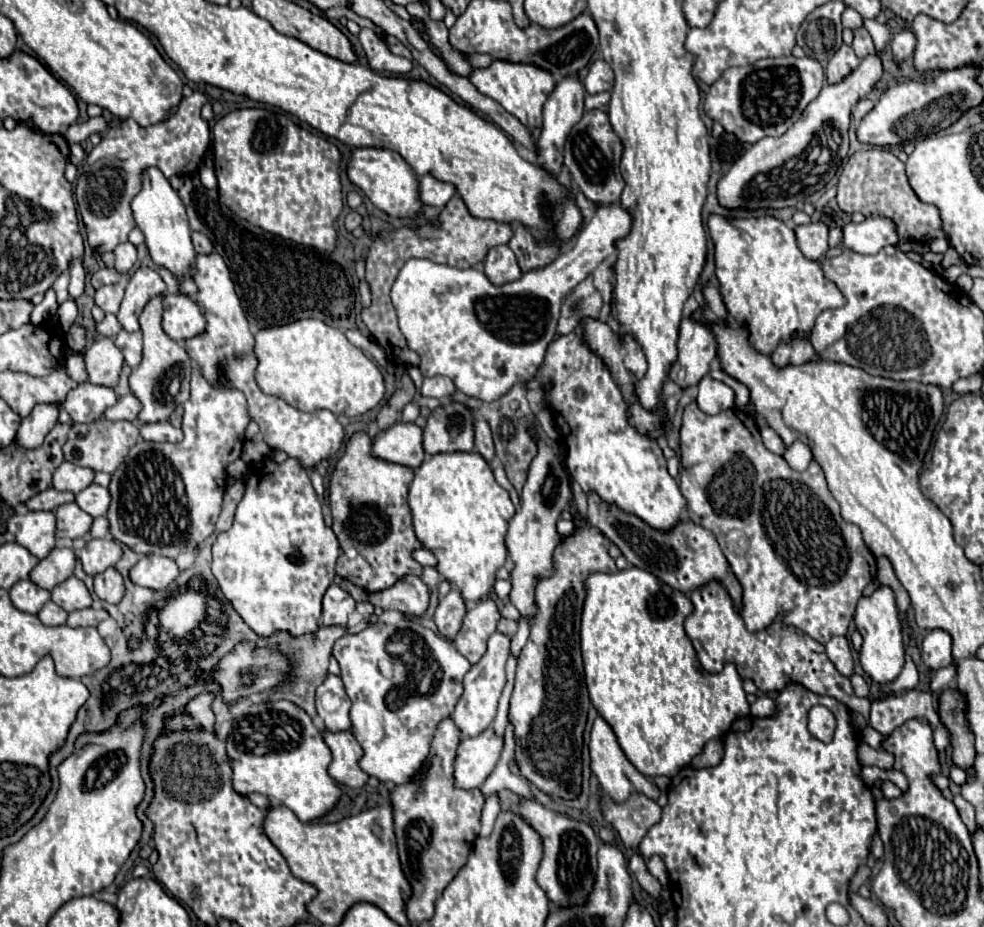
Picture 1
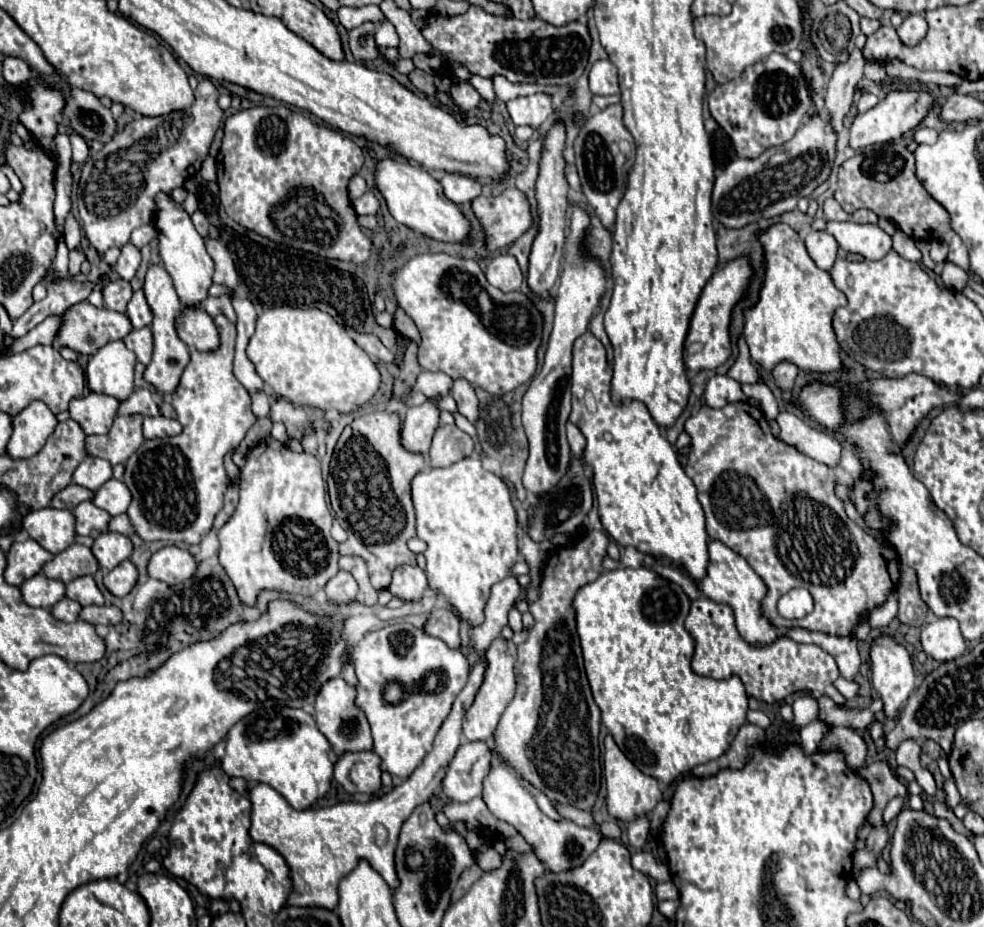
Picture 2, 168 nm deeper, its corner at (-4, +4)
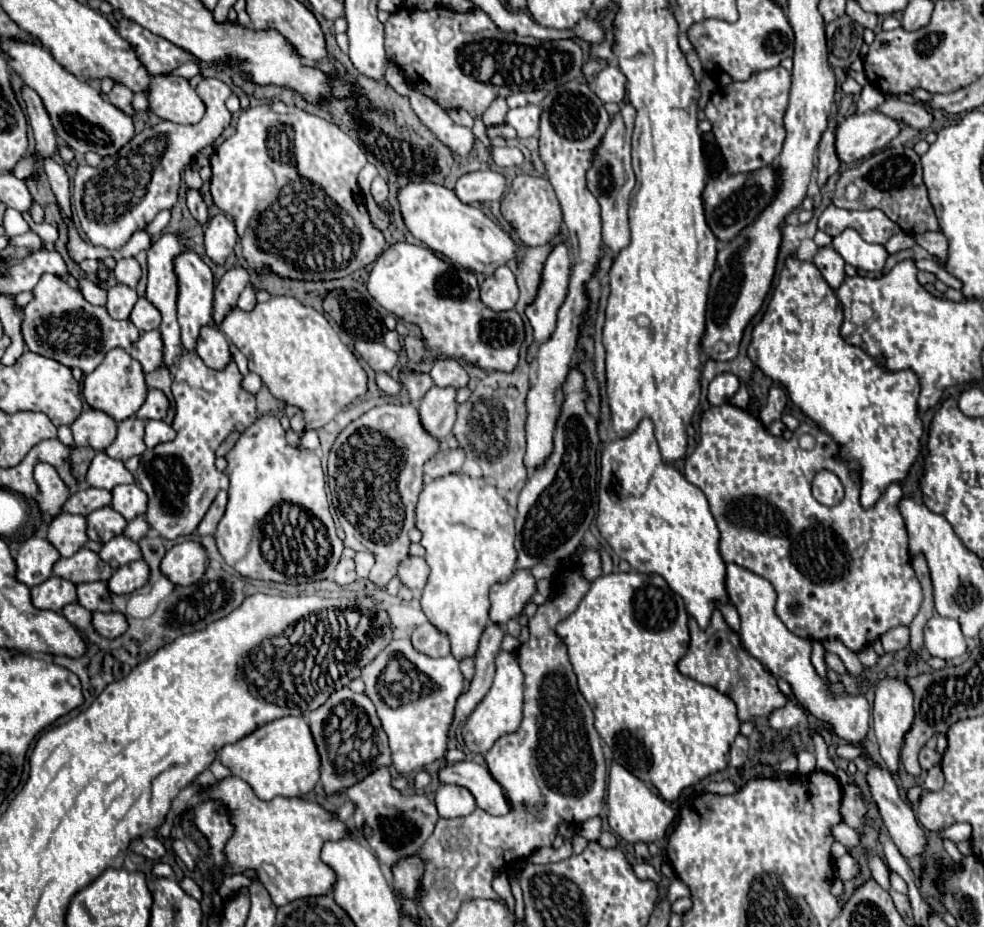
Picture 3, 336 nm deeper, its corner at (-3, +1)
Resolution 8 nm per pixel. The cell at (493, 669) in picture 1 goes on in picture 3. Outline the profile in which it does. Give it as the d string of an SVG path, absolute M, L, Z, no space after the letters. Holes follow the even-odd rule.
M500 650L496 658L496 678L492 682L492 688L462 726L462 740L468 750L486 754L500 736L506 736L518 730L518 726L522 724L522 680L524 676L516 656Z

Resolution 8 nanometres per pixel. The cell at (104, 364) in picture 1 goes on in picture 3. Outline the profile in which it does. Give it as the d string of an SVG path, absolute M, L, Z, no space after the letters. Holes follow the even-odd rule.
M114 348L106 354L102 364L84 378L84 390L82 390L86 402L90 408L100 410L114 418L116 422L122 422L126 418L132 418L140 406L146 402L148 386L144 380L144 370L138 360L134 360L126 350Z

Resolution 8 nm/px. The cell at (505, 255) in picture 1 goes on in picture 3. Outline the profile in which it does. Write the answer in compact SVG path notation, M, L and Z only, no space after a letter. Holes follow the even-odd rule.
M500 266L494 276L486 278L480 286L480 298L494 312L512 310L518 300L518 286L512 270L508 266Z

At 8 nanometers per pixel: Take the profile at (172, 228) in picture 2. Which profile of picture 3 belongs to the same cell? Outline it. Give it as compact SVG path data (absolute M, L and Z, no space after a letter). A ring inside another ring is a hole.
M186 250L174 260L174 270L178 276L178 322L182 326L182 348L194 350L196 340L202 326L212 322L212 292L214 292L214 278L210 268L202 262L202 258L194 250Z

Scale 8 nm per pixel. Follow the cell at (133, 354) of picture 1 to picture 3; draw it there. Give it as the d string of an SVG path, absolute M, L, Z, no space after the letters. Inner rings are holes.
M160 330L142 332L140 340L130 348L130 356L142 364L146 374L160 368L164 364L164 342Z

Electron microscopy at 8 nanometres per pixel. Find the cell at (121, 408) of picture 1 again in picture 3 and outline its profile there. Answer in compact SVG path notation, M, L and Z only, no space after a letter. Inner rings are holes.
M150 390L144 406L138 410L136 418L144 420L162 420L170 408L170 402L162 390Z

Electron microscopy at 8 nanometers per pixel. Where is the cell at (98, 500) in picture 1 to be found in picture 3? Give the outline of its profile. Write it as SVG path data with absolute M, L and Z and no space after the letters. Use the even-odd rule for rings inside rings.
M122 484L112 490L112 508L118 510L126 520L134 520L146 514L148 494L138 484Z

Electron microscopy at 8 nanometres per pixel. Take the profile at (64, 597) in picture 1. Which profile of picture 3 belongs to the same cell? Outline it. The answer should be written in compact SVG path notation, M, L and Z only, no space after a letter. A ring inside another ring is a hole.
M106 582L78 584L78 604L90 612L112 612L112 598Z

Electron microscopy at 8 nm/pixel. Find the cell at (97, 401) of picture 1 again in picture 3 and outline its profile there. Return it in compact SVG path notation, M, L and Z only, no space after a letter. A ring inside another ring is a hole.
M98 410L82 412L72 424L74 444L90 446L94 450L106 450L116 438L116 422Z

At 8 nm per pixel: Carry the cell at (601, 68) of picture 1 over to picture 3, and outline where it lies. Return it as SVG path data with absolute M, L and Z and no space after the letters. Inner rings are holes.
M608 66L596 76L594 92L602 102L620 104L626 96L626 76L620 72L618 66Z

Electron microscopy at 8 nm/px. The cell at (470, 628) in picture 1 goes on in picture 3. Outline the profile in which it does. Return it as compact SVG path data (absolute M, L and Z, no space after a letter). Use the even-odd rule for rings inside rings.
M518 570L508 582L496 584L490 590L490 620L506 624L510 618L522 614L524 606L536 594L536 578L528 570Z

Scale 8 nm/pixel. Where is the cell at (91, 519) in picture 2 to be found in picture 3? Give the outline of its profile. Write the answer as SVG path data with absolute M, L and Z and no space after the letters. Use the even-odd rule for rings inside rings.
M104 506L88 516L88 538L104 544L114 536L122 534L126 526L128 522L122 514L118 514L112 506Z

